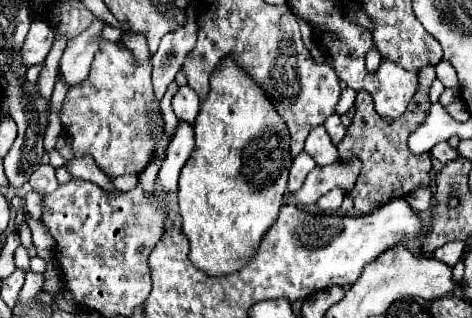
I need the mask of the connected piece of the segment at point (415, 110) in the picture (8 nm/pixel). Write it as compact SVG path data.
M424 66L418 74L420 74L418 92L410 100L406 112L400 118L396 118L392 124L386 124L376 114L370 96L366 96L364 92L358 92L358 96L356 96L356 106L354 106L356 110L354 110L352 126L348 128L346 136L338 144L338 152L340 152L340 158L344 158L344 160L350 160L354 154L362 160L362 172L360 172L360 176L356 180L356 186L348 192L354 198L354 208L360 214L368 214L368 212L384 206L392 198L404 198L412 190L416 190L418 186L429 186L429 171L432 168L430 154L412 154L408 150L408 144L406 144L410 132L418 124L422 124L424 118L428 116L428 110L430 110L428 90L430 90L432 80L436 78L432 66Z

